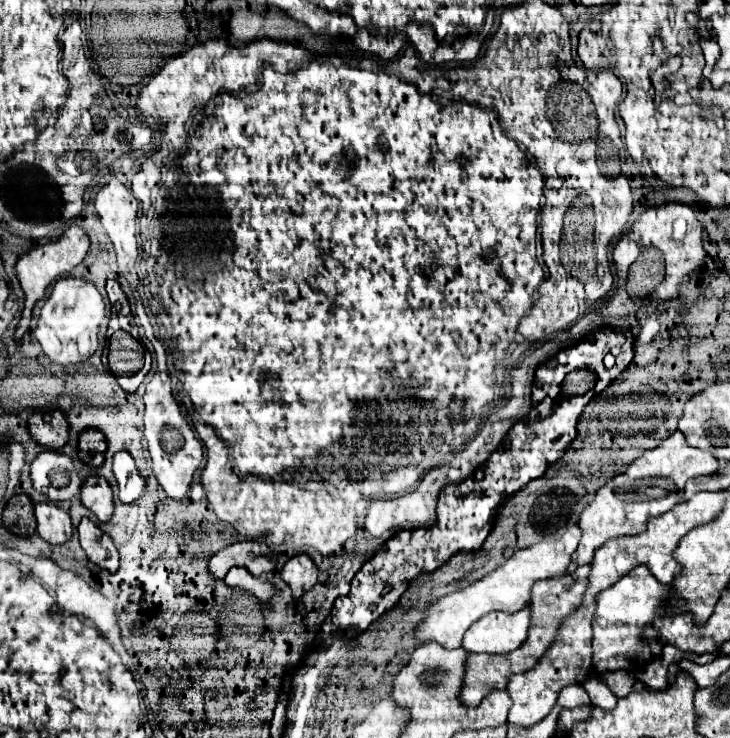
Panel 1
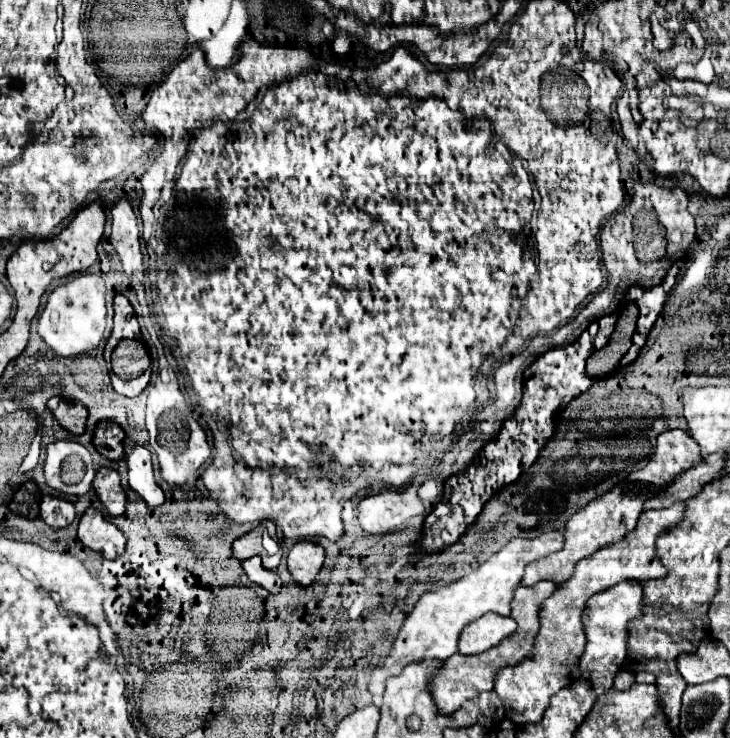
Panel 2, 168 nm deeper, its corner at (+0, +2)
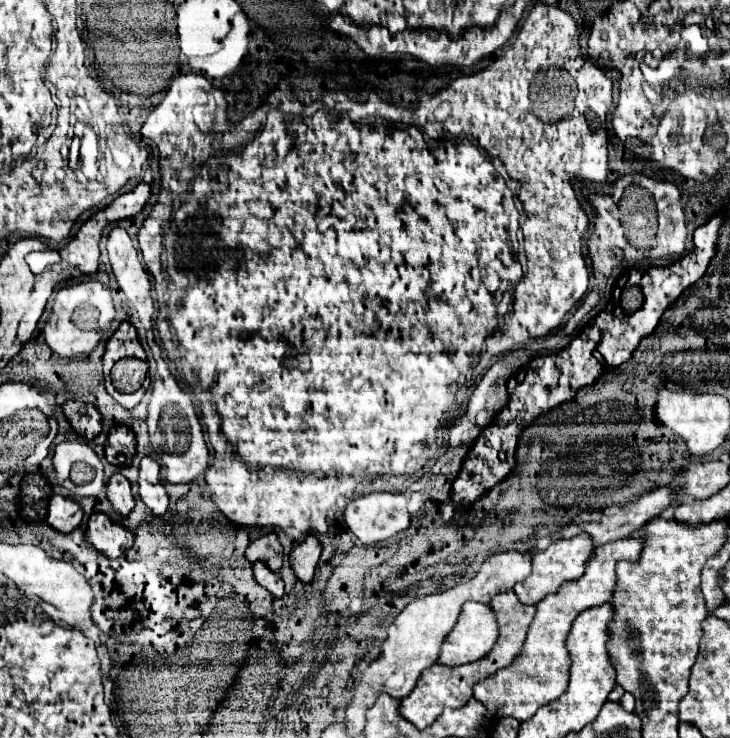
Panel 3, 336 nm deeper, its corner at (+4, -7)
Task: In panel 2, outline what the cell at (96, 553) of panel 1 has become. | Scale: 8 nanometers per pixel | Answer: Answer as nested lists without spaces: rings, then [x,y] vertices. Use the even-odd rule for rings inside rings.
[[[88,509],[82,515],[78,527],[78,539],[86,547],[102,553],[102,557],[106,559],[120,557],[126,547],[124,533],[114,523],[106,521],[98,509]]]

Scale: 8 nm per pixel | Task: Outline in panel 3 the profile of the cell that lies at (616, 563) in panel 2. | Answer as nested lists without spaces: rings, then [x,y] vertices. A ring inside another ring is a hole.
[[[634,534],[630,538],[598,546],[594,558],[588,560],[586,572],[580,578],[564,582],[564,586],[560,586],[556,594],[550,594],[548,598],[538,602],[536,616],[528,628],[528,638],[514,664],[498,670],[496,674],[480,680],[474,686],[474,698],[480,700],[494,718],[510,716],[520,722],[530,720],[540,706],[564,694],[570,678],[570,656],[566,650],[566,638],[574,618],[586,608],[612,600],[616,586],[616,564],[638,562],[642,548],[644,548],[642,534]]]

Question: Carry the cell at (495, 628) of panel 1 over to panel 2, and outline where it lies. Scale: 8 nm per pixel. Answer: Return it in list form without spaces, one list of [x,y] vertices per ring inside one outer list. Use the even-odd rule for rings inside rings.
[[[486,613],[484,617],[468,623],[460,633],[458,651],[464,655],[476,655],[496,647],[502,639],[516,631],[512,617],[500,617],[498,613]]]

